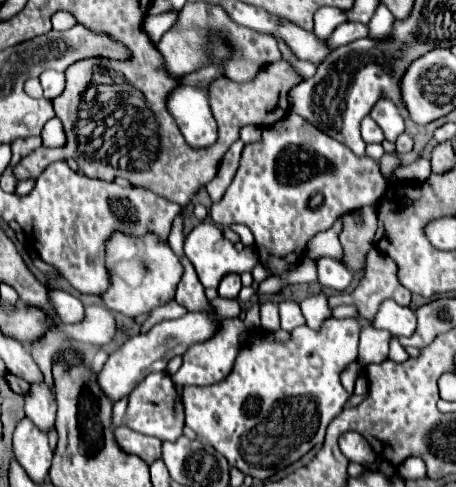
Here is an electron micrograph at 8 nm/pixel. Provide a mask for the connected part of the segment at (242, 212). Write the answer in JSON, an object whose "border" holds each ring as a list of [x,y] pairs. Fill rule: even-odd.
{"border":[[[290,112],[290,114],[288,114],[288,116],[286,116],[286,118],[282,118],[282,120],[278,120],[278,122],[276,122],[276,124],[272,124],[272,126],[266,126],[266,128],[262,128],[262,136],[260,136],[260,140],[258,140],[258,142],[252,142],[252,144],[246,144],[246,146],[244,146],[244,152],[242,152],[242,158],[240,158],[240,168],[238,168],[238,172],[236,172],[236,176],[234,176],[234,180],[232,180],[232,184],[230,184],[230,188],[228,188],[228,190],[226,190],[226,192],[224,192],[224,196],[222,196],[222,200],[220,200],[220,202],[214,202],[214,204],[212,204],[212,208],[210,208],[210,216],[212,216],[212,220],[214,220],[214,222],[216,222],[216,224],[220,224],[220,226],[230,226],[230,224],[234,224],[234,222],[238,222],[238,224],[246,224],[246,226],[248,226],[248,228],[250,228],[250,230],[252,230],[252,234],[254,234],[254,238],[256,238],[256,250],[258,250],[258,254],[260,254],[260,262],[262,262],[262,264],[264,264],[264,266],[268,266],[268,268],[270,268],[270,270],[272,270],[272,274],[274,274],[274,276],[278,276],[278,274],[282,274],[282,272],[286,272],[286,270],[288,270],[288,264],[292,264],[292,262],[296,262],[296,260],[300,260],[300,258],[302,258],[302,252],[304,252],[304,250],[306,250],[306,244],[308,244],[308,240],[310,240],[310,238],[312,238],[312,236],[316,236],[316,234],[318,234],[318,232],[324,232],[324,230],[328,230],[328,228],[330,228],[330,226],[332,226],[332,224],[334,224],[334,222],[336,222],[336,218],[340,218],[340,216],[342,216],[342,214],[348,214],[348,212],[354,212],[354,210],[358,210],[358,208],[362,208],[362,206],[368,206],[368,204],[370,204],[370,206],[374,206],[374,204],[376,204],[376,202],[378,202],[378,200],[380,200],[380,198],[382,198],[382,194],[384,194],[384,190],[386,190],[386,178],[384,178],[384,176],[382,176],[382,174],[380,174],[380,168],[378,168],[378,162],[376,162],[376,160],[372,160],[372,158],[368,158],[368,156],[356,156],[356,154],[352,154],[352,152],[350,152],[350,150],[348,150],[348,148],[346,148],[346,146],[344,146],[344,144],[340,144],[340,142],[338,142],[338,140],[334,140],[334,138],[328,138],[328,134],[324,134],[324,132],[320,132],[320,130],[318,130],[318,128],[316,128],[316,126],[312,126],[312,124],[308,124],[308,120],[304,120],[304,118],[302,118],[302,116],[298,116],[298,114],[294,114],[294,112]],[[312,156],[314,156],[314,166],[316,166],[316,168],[318,168],[318,178],[316,178],[316,182],[312,182],[312,184],[310,184],[310,182],[308,182],[308,176],[306,176],[306,174],[300,174],[300,172],[298,172],[298,168],[302,168],[302,166],[304,166],[304,164],[308,164],[308,162],[312,162]],[[314,192],[318,192],[318,204],[310,204],[310,198],[312,198],[312,194],[314,194]]]}

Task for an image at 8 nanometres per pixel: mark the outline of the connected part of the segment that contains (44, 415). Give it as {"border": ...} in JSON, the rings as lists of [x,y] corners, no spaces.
{"border":[[[42,380],[42,384],[30,384],[28,396],[24,396],[26,402],[26,416],[44,432],[48,432],[54,426],[56,418],[56,400],[52,394],[52,388]]]}

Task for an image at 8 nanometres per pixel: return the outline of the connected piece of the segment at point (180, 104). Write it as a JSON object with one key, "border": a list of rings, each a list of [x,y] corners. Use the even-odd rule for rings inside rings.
{"border":[[[206,66],[194,74],[182,76],[182,84],[168,98],[168,110],[192,148],[206,148],[217,140],[217,137],[214,137],[217,135],[217,123],[208,104],[208,84],[218,76],[222,76],[222,70],[218,66]]]}

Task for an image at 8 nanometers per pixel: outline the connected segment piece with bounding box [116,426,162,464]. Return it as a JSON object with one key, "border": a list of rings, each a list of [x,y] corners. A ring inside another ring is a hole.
{"border":[[[118,426],[116,428],[116,440],[118,440],[122,450],[126,450],[128,454],[140,456],[146,464],[152,464],[156,458],[160,458],[162,442],[158,438],[132,432],[128,426]]]}

